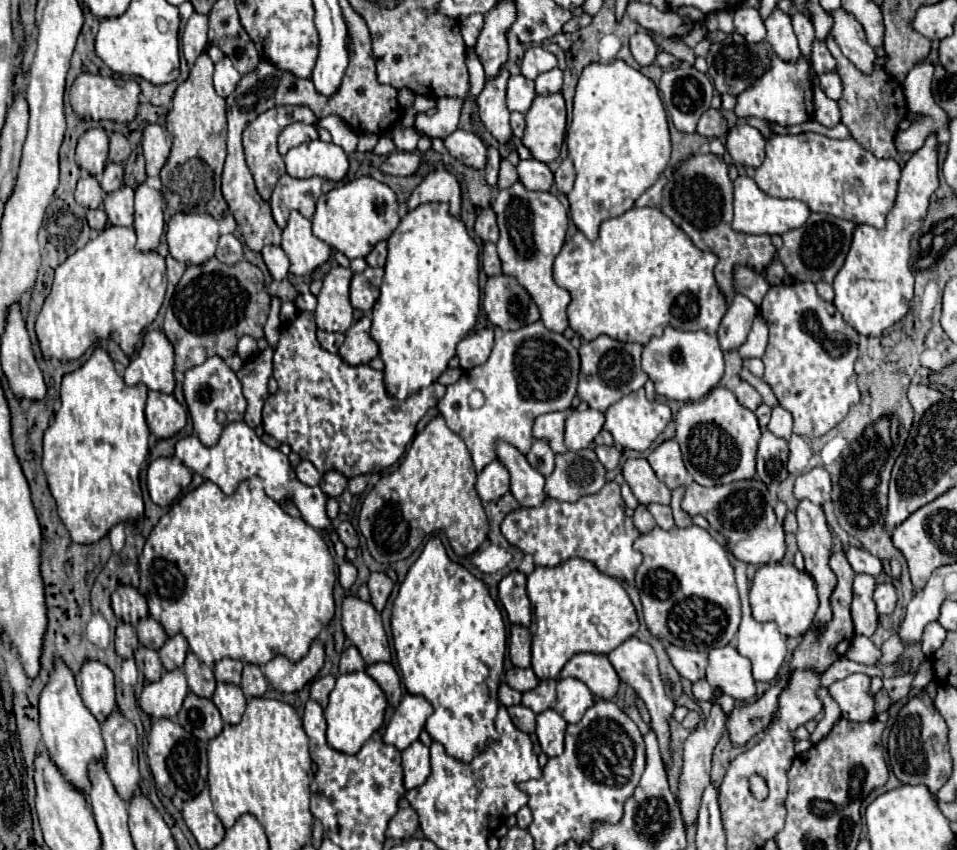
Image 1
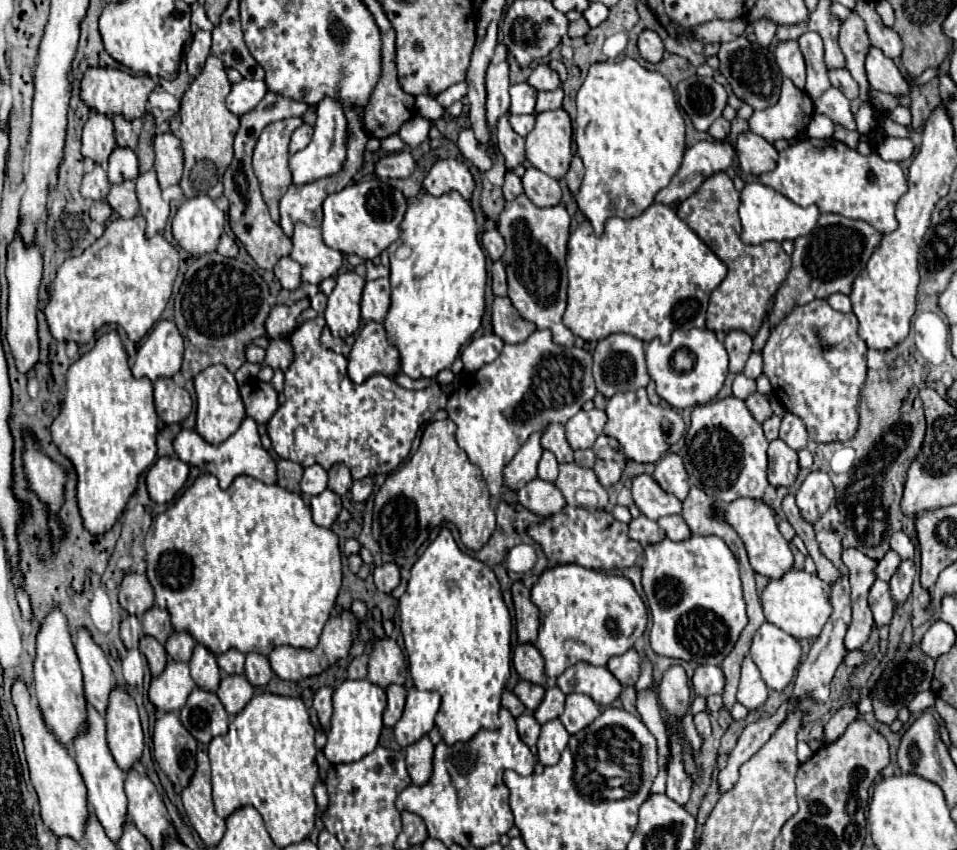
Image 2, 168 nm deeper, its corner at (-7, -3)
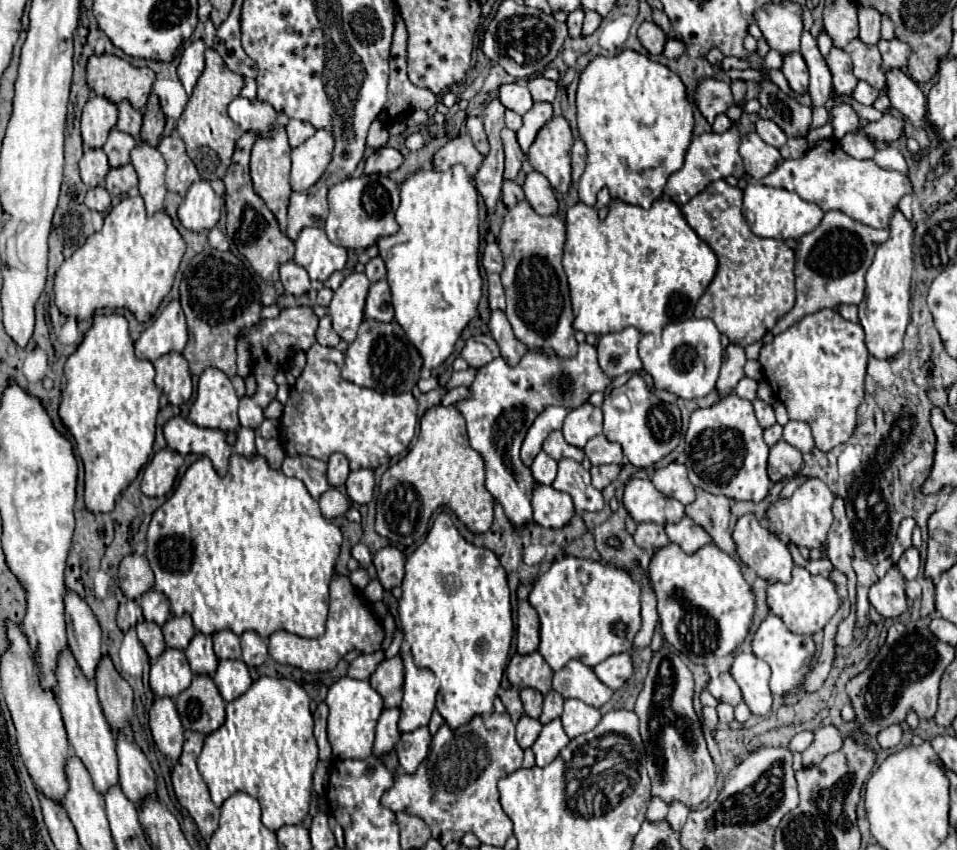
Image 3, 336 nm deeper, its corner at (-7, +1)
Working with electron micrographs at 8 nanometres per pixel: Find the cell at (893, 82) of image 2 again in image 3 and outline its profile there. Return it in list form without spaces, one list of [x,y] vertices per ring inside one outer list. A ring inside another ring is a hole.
[[[889,71],[889,99],[891,105],[913,123],[913,127],[925,127],[927,121],[927,101],[917,83],[903,71]]]

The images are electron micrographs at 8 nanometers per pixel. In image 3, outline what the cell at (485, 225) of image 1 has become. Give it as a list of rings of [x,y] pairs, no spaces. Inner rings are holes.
[[[489,239],[487,247],[483,251],[483,267],[485,267],[487,275],[503,271],[503,257],[501,257],[501,251],[499,251],[499,245],[495,239]]]

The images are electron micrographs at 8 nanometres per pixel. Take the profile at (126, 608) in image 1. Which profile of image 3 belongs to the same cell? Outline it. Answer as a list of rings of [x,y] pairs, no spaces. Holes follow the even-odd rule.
[[[127,555],[119,565],[119,587],[129,599],[139,599],[153,587],[153,571],[143,555]]]

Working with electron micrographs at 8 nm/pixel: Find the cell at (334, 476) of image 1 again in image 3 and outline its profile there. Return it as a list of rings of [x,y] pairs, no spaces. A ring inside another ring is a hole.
[[[333,453],[331,459],[327,461],[327,479],[329,479],[329,483],[333,487],[339,487],[339,485],[345,483],[347,475],[349,475],[349,463],[347,463],[345,455]]]

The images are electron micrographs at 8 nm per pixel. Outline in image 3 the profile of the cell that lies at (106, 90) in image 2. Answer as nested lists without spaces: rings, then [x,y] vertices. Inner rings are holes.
[[[91,55],[87,63],[89,87],[113,103],[129,99],[135,109],[143,109],[153,81],[155,73],[149,67],[133,67],[117,55]]]

